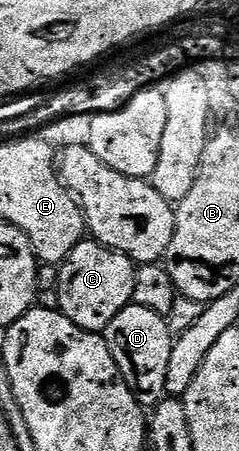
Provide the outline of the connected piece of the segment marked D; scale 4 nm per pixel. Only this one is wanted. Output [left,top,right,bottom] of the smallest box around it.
[103,302,175,409]

